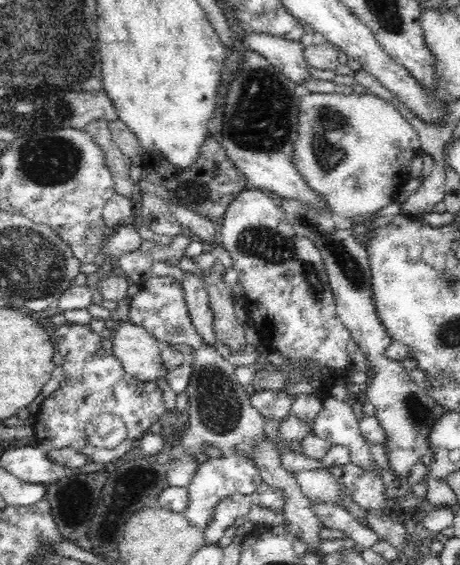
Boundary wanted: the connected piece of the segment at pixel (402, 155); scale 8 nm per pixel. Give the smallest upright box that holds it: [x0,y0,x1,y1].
[292,92,421,219]

